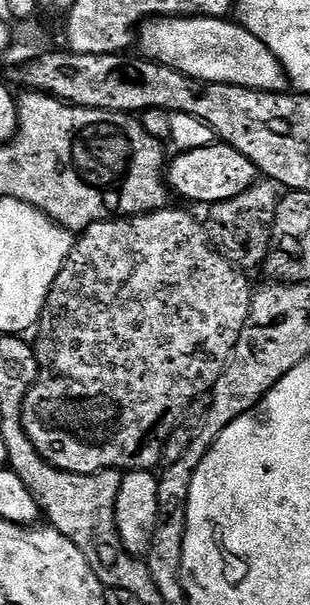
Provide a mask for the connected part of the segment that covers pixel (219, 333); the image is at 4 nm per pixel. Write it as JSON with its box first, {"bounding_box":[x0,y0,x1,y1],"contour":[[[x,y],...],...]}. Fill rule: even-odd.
{"bounding_box":[22,210,254,475],"contour":[[[172,210],[151,211],[148,215],[129,215],[90,225],[73,242],[64,268],[58,273],[50,289],[44,311],[40,314],[38,330],[35,332],[37,335],[36,339],[34,338],[34,346],[38,373],[28,396],[24,398],[22,425],[26,429],[26,437],[30,437],[34,449],[45,461],[66,473],[96,475],[99,471],[127,473],[159,468],[170,433],[188,415],[191,403],[196,399],[205,398],[211,392],[238,345],[238,337],[252,308],[254,287],[248,284],[248,279],[244,276],[247,274],[237,264],[219,255],[216,248],[208,242],[208,232],[201,220],[199,223],[188,211]]]}

